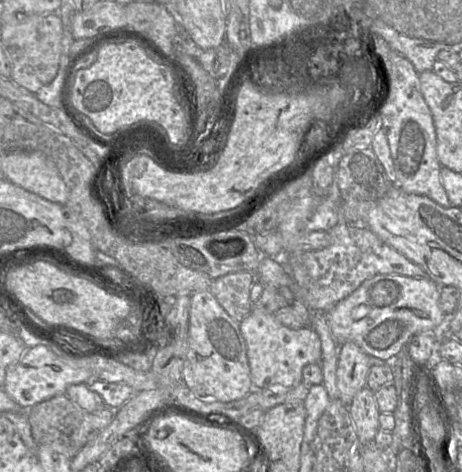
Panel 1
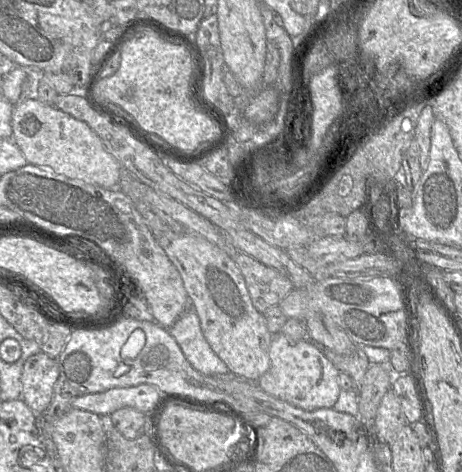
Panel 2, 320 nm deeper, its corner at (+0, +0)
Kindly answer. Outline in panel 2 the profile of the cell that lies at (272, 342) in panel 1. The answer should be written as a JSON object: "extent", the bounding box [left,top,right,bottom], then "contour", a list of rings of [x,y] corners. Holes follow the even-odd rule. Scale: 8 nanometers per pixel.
{"extent":[257,333,341,410],"contour":[[[282,333],[273,334],[269,348],[270,367],[257,381],[268,394],[305,410],[332,408],[341,388],[339,370],[311,340],[294,340]]]}

